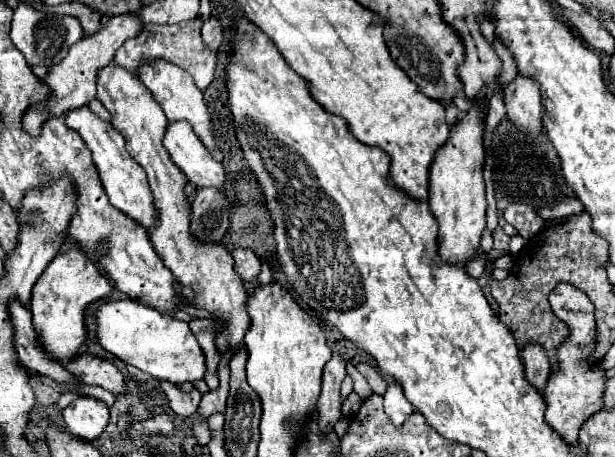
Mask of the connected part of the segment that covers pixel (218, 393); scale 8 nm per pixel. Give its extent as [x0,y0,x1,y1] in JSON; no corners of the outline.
[197,363,229,417]

